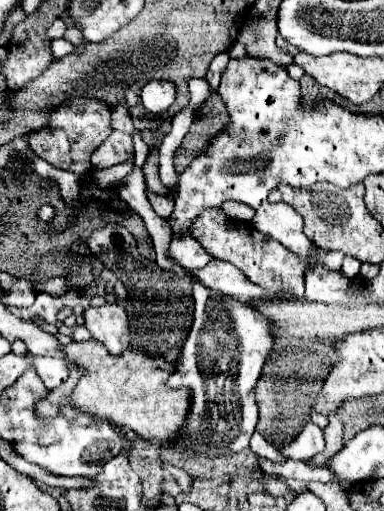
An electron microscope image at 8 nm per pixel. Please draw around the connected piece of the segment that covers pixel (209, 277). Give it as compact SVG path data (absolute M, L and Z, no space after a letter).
M213 258L205 268L189 270L189 274L217 294L241 296L243 300L255 300L255 298L259 300L259 298L273 296L271 292L263 290L261 286L255 286L253 282L249 282L239 268L235 268L235 266L231 266L229 262L223 262L223 260Z

